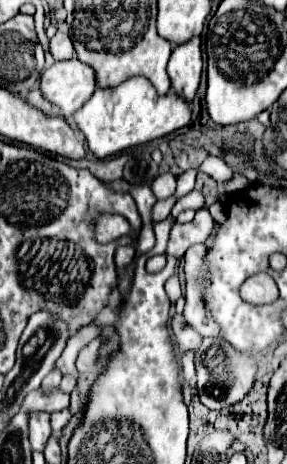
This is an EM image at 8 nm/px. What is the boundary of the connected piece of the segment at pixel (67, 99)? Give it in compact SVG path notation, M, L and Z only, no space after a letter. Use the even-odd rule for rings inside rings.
M78 59L56 61L42 73L40 89L44 97L52 101L64 117L68 117L92 97L96 89L94 69Z

